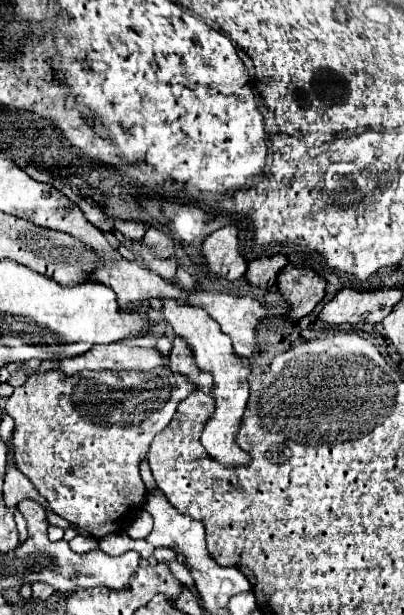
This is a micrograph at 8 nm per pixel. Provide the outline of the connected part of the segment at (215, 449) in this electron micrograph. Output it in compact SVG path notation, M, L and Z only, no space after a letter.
M163 299L163 307L165 307L163 317L173 327L175 335L181 337L189 345L199 371L205 371L213 377L211 393L215 397L215 413L205 423L205 429L201 435L201 443L203 443L205 451L221 465L239 467L243 463L249 463L249 455L237 445L237 433L241 429L241 423L243 423L241 417L245 413L247 397L249 397L249 379L247 379L249 369L245 369L241 365L239 357L235 357L235 353L231 353L231 339L221 333L219 325L209 317L209 313L205 309L191 307L187 303L173 301L173 299Z

